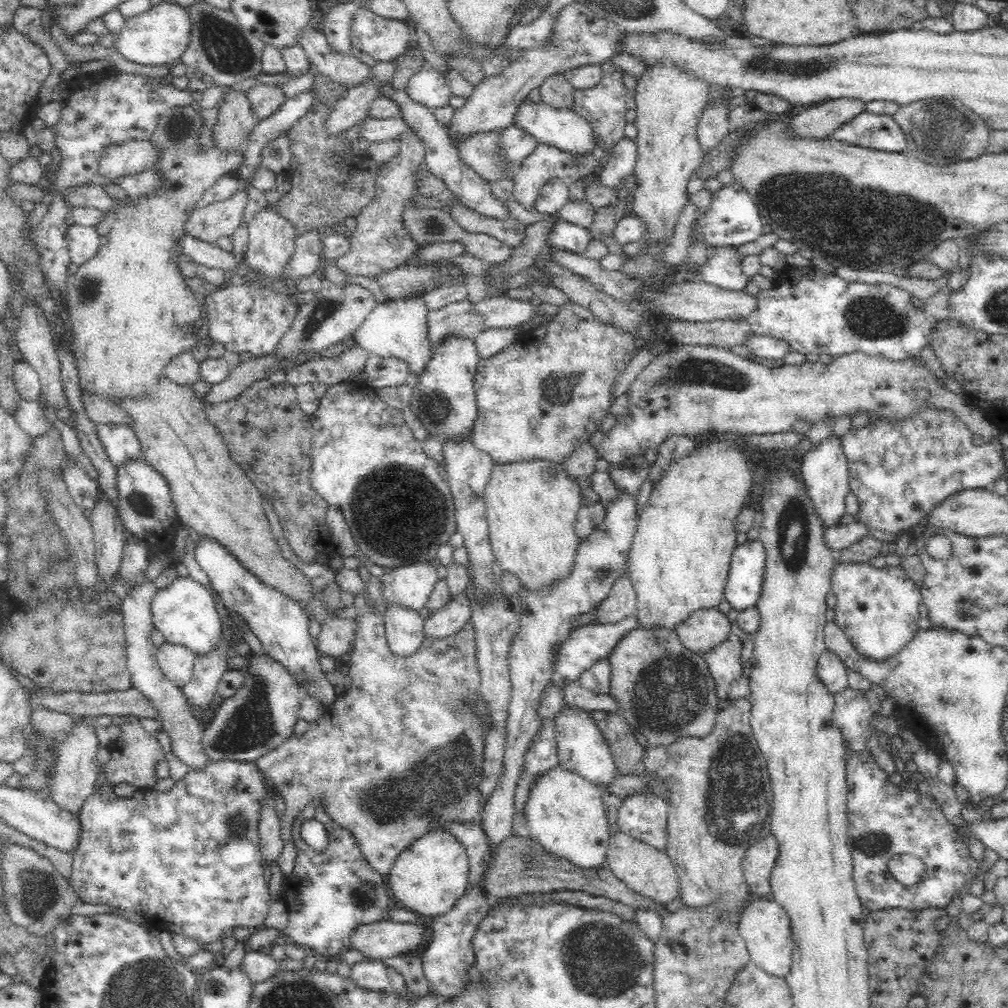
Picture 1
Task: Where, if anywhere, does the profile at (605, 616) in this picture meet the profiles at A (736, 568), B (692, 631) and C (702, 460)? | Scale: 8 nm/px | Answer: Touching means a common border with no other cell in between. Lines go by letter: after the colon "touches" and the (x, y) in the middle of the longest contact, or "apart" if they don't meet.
A: apart
B: apart
C: touches (634, 591)

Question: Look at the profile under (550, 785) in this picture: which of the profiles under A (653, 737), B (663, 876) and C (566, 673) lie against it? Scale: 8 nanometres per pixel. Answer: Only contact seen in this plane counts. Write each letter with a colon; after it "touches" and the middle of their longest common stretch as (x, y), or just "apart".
A: apart
B: touches (607, 850)
C: apart

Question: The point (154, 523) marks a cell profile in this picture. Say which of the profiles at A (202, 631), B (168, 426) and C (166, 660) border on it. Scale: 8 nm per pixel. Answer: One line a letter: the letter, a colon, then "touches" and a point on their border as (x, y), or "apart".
A: apart
B: touches (167, 486)
C: apart

